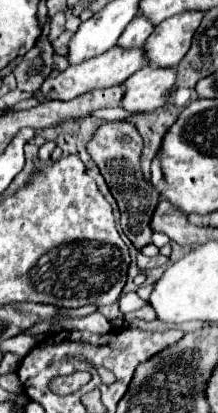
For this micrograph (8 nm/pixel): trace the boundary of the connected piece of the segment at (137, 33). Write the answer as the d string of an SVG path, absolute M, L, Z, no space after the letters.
M137 16L135 20L131 20L127 24L125 32L117 40L117 46L123 46L123 48L141 48L151 32L153 32L153 24L147 18Z

